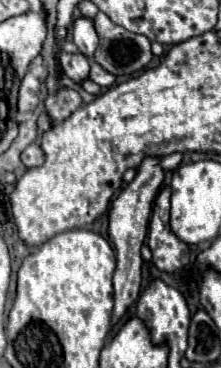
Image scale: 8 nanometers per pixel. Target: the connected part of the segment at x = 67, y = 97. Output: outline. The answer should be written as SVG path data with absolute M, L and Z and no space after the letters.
M60 88L56 94L50 94L46 100L48 114L52 116L54 122L66 120L80 104L82 104L80 94L76 90L70 90L70 88Z

